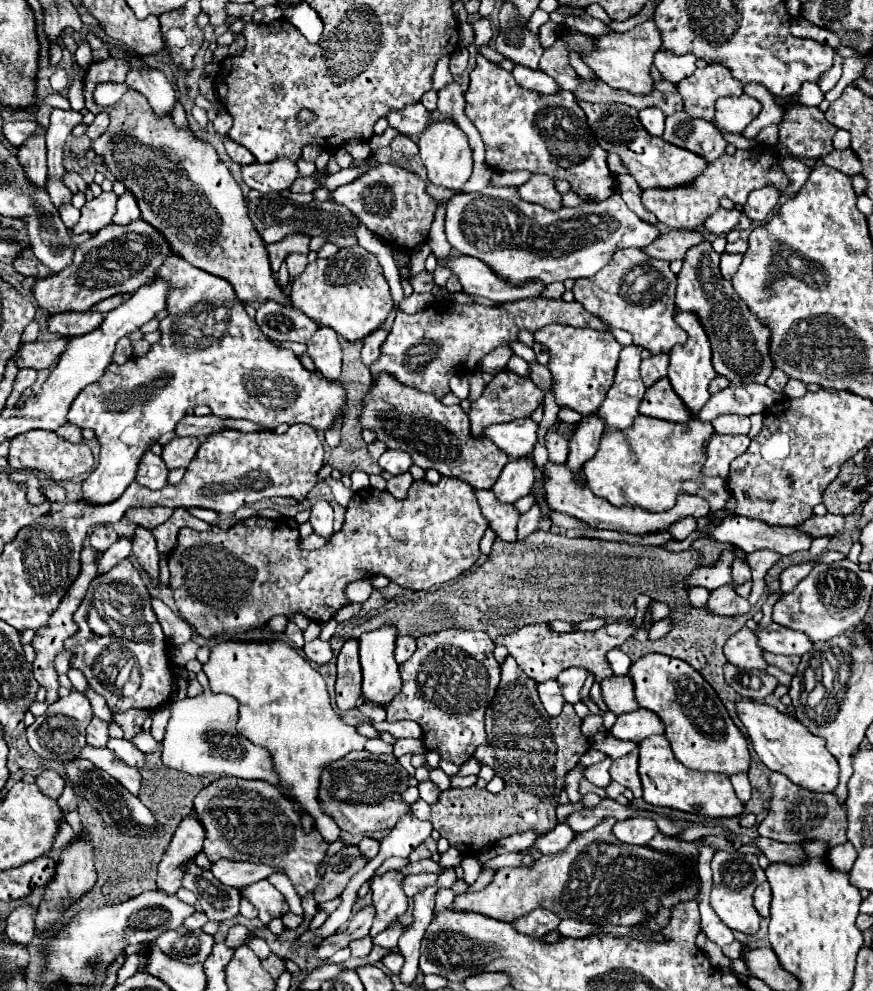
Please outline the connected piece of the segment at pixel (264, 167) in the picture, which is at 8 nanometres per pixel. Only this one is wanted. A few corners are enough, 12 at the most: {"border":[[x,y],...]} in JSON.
{"border":[[292,160],[242,166],[244,182],[262,194],[298,178]]}

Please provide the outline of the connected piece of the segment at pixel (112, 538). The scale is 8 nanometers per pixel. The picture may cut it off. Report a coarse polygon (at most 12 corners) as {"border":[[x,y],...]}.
{"border":[[96,526],[90,546],[104,552],[118,540],[112,526]]}

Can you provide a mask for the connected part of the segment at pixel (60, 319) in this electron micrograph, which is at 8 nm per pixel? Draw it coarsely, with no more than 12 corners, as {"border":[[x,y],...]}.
{"border":[[62,312],[48,318],[48,330],[84,336],[102,324],[102,314]]}

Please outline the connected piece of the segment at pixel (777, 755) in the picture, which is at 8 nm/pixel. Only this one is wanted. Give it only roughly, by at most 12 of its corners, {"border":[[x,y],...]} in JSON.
{"border":[[748,698],[736,702],[758,758],[816,792],[838,786],[824,738]]}

